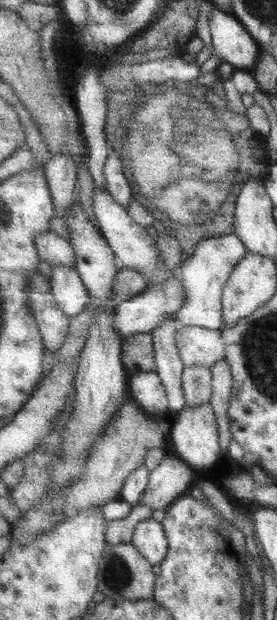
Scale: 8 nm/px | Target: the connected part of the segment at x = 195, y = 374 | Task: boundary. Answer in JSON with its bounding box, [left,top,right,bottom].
[182,366,213,407]

